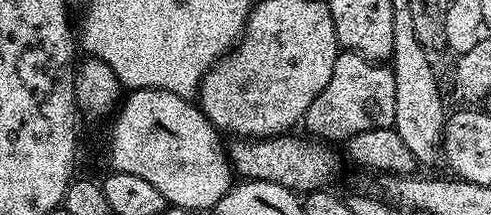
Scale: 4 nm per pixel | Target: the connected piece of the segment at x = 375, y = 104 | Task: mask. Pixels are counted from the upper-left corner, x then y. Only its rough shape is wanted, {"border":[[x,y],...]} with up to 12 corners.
{"border":[[337,53],[306,108],[313,139],[394,127],[391,65]]}

